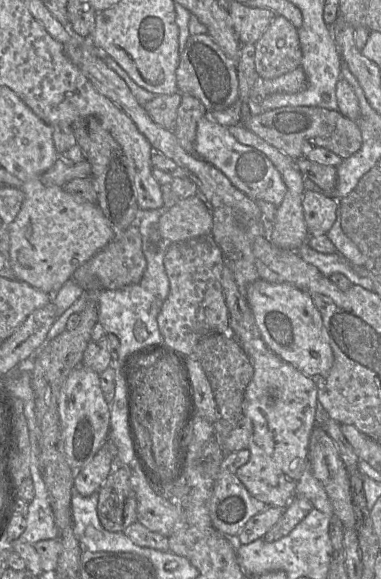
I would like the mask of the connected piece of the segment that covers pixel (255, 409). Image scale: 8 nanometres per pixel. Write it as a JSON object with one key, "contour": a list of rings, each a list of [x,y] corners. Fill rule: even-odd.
{"contour":[[[263,339],[240,343],[254,367],[254,375],[248,384],[243,400],[243,415],[253,424],[248,445],[249,461],[237,470],[237,477],[249,493],[268,507],[286,508],[295,497],[296,485],[308,467],[310,436],[317,425],[318,387],[316,378],[309,377],[272,352]]]}

